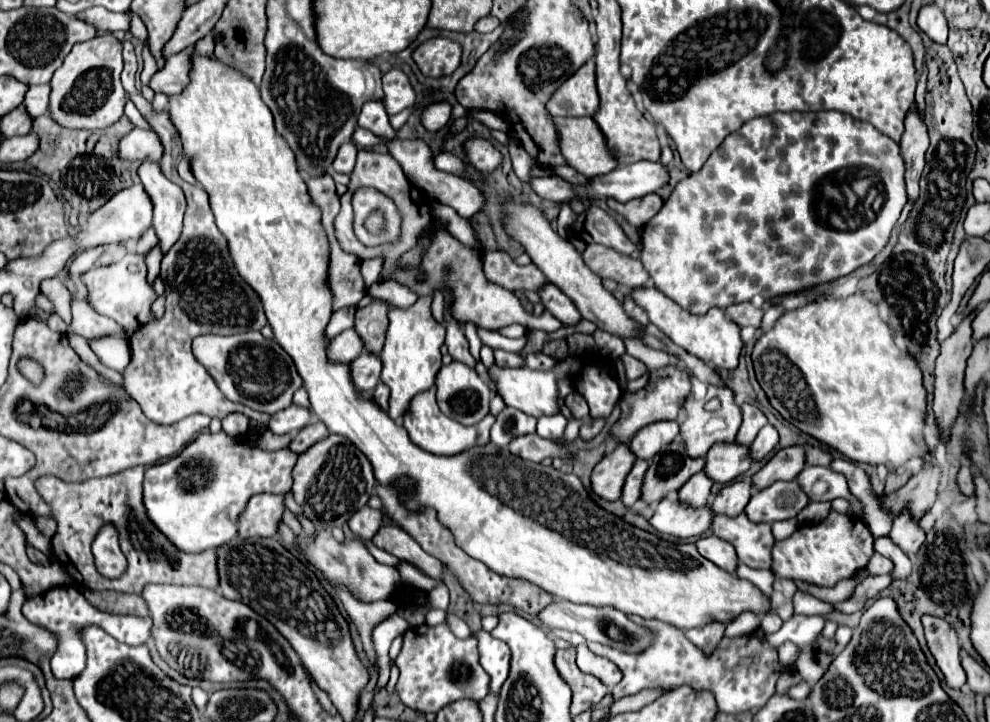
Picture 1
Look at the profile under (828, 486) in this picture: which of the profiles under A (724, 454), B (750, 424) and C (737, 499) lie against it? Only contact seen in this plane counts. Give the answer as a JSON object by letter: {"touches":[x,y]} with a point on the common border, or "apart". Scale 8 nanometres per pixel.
{"A":"apart","B":"apart","C":"apart"}

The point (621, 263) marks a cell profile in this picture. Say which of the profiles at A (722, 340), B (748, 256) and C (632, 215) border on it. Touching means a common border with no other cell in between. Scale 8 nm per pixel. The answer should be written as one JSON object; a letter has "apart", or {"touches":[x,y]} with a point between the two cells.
{"A":{"touches":[638,287]},"B":{"touches":[645,269]},"C":"apart"}

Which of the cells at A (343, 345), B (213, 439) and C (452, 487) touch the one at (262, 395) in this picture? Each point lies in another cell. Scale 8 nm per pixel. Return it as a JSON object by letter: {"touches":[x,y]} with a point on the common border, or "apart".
{"A":"apart","B":"apart","C":{"touches":[291,359]}}

